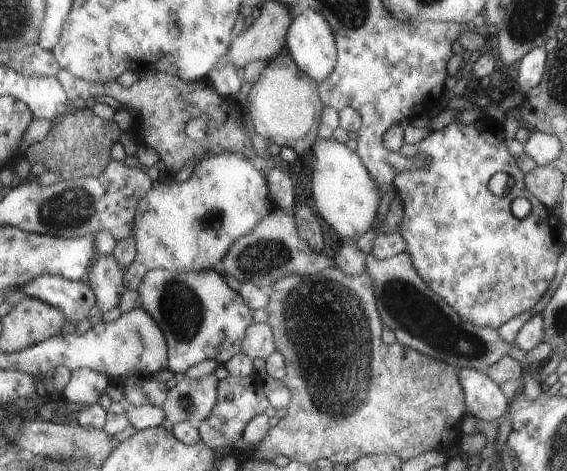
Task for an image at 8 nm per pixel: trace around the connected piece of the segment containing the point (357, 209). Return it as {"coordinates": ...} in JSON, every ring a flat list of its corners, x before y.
{"coordinates":[[332,138,315,140,308,159,312,165,311,202,321,221,336,232,340,241,357,239,371,230,380,202,380,192,354,151]]}

